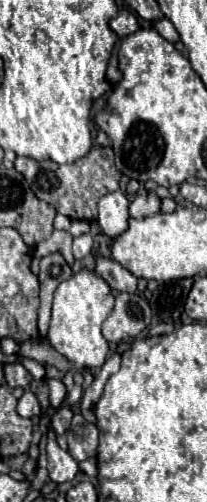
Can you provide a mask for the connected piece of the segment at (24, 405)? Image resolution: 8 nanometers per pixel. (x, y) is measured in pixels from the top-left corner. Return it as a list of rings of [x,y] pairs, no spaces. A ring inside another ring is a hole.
[[[27,390],[27,392],[19,398],[19,402],[17,402],[17,414],[23,416],[23,418],[41,416],[41,406],[39,406],[39,402],[37,402],[37,398],[35,398],[33,392]]]

